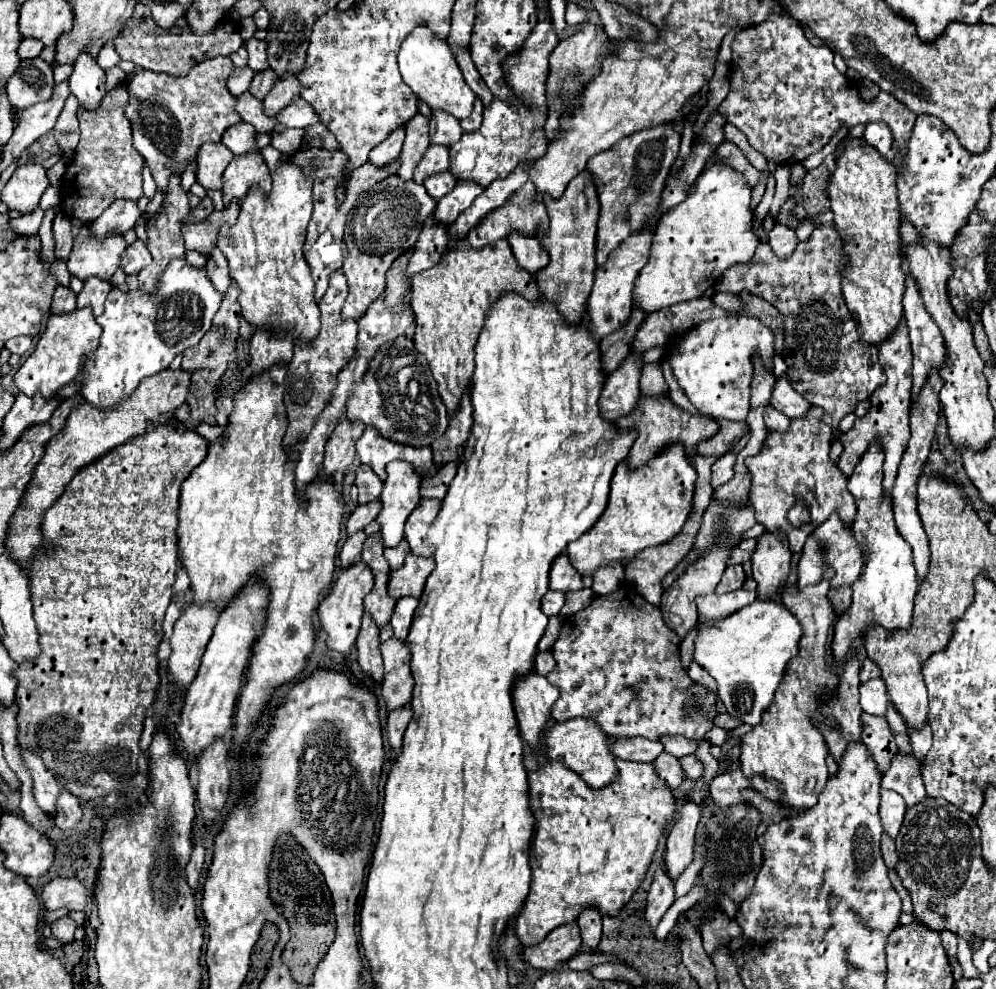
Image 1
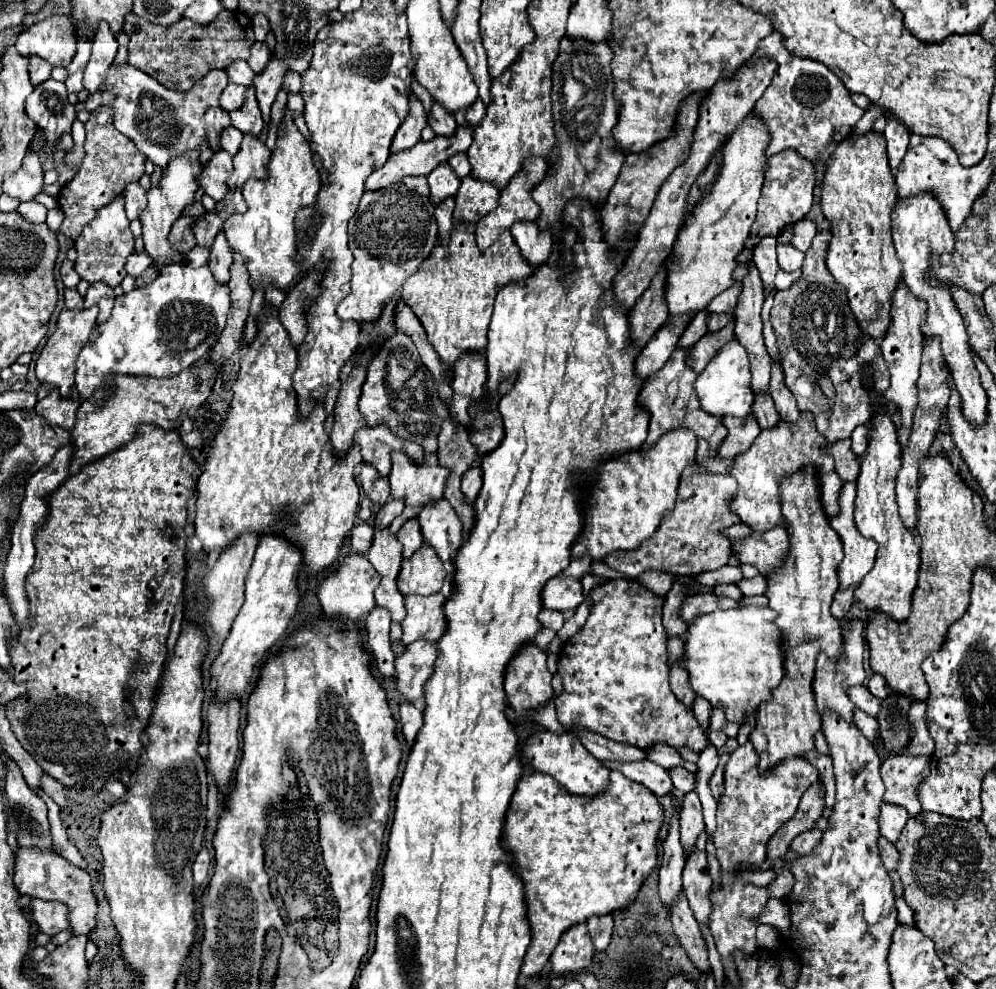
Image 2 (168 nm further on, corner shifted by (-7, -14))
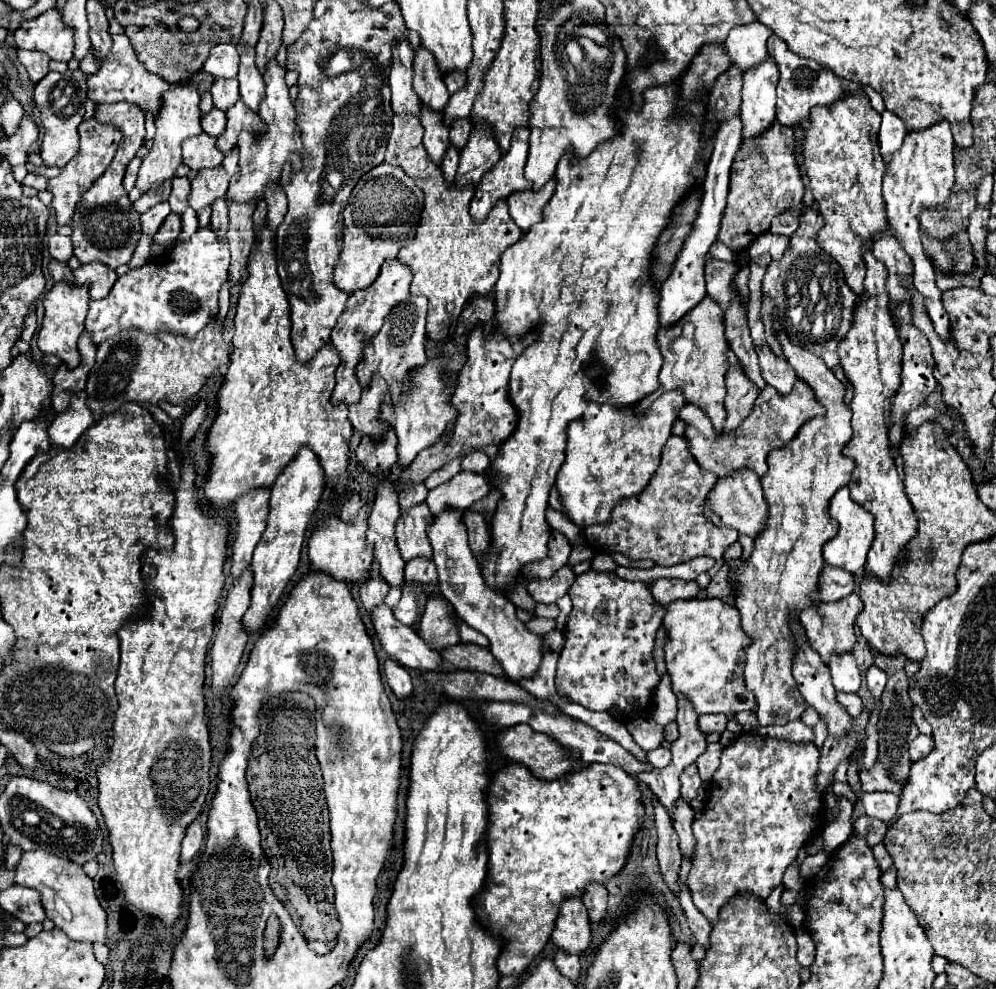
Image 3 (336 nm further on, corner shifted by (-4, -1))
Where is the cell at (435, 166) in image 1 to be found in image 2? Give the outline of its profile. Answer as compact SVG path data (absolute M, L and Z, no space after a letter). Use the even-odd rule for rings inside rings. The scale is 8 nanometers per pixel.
M456 153L448 163L452 165L454 173L456 173L460 179L462 179L464 175L468 175L468 173L470 173L470 161L468 161L466 153Z

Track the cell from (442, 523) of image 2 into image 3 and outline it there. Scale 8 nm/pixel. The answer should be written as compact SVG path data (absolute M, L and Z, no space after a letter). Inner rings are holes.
M459 472L449 482L429 490L427 506L433 516L439 516L445 510L467 510L473 502L489 494L489 484L485 474Z

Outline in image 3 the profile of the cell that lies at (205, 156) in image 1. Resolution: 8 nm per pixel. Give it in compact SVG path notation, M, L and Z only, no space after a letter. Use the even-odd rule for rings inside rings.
M199 134L183 142L183 164L187 164L191 170L205 170L205 168L217 168L223 162L223 154L217 150L217 138L209 134Z

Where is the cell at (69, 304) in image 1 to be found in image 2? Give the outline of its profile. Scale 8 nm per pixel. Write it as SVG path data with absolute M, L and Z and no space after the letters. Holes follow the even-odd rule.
M66 289L66 291L64 291L64 299L66 299L66 307L68 307L68 309L74 309L74 311L84 309L82 295L80 295L76 289Z

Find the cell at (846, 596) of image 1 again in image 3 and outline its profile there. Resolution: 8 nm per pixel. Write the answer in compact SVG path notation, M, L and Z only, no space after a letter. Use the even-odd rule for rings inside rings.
M825 566L819 580L819 600L837 602L855 590L855 576L833 566Z

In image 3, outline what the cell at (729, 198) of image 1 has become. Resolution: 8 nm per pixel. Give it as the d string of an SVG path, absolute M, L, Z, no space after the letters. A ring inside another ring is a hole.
M767 58L761 66L747 70L743 74L743 90L741 90L741 124L743 142L751 138L759 138L775 120L775 88L779 82L779 70L771 58Z

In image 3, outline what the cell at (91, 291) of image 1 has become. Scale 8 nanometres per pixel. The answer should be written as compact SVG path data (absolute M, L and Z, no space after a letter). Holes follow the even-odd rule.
M101 262L83 264L73 274L75 274L75 282L79 286L83 286L83 284L89 286L89 294L93 300L105 298L117 280L115 270L111 270L109 266L105 266Z

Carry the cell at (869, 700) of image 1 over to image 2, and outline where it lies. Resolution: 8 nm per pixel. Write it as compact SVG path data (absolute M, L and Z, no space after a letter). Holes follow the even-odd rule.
M854 685L854 687L848 687L848 689L846 689L846 693L848 693L850 701L852 701L858 709L866 711L866 713L868 713L868 715L872 715L872 717L876 717L876 715L878 715L882 699L876 699L876 697L868 691L868 687L866 687L866 685Z

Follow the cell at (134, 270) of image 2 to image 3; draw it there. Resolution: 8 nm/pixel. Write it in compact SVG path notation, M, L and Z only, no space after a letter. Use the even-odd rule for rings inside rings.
M159 202L157 206L149 208L145 214L141 214L141 234L147 234L147 236L155 236L161 222L165 220L165 216L171 212L169 208L169 202Z

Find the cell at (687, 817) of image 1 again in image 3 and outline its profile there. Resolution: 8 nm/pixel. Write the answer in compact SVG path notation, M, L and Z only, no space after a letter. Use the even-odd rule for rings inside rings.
M691 764L681 774L681 798L691 804L691 800L697 796L697 790L701 786L701 778L697 772L697 764Z

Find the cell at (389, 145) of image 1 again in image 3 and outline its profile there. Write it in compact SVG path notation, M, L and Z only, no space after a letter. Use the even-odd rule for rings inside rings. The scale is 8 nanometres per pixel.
M407 40L393 50L393 66L389 76L391 106L395 116L421 116L421 100L413 90L413 50Z

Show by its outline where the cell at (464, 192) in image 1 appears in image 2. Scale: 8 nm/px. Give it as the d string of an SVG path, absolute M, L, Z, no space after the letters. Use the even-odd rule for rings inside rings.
M468 173L466 177L462 177L460 189L456 193L454 221L456 223L480 221L488 211L496 209L498 195L500 195L500 189L496 189L492 183L482 183L480 179Z

